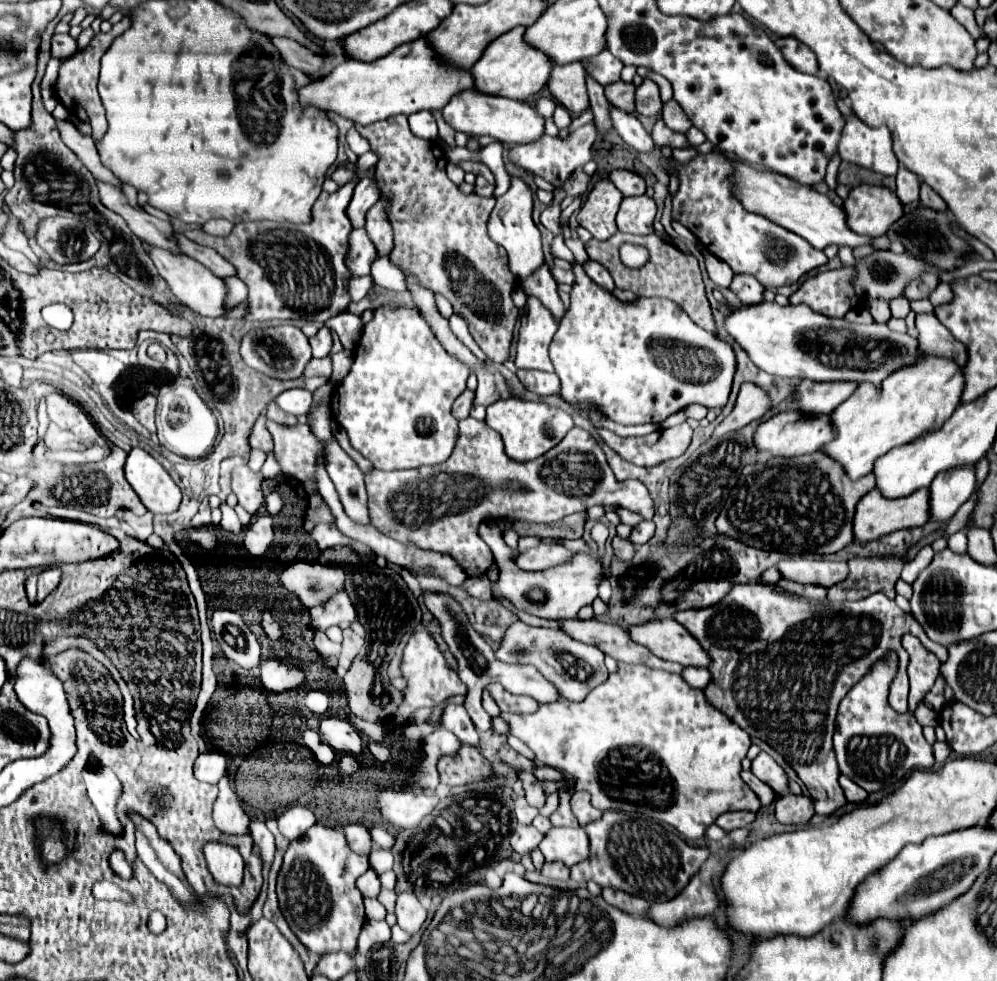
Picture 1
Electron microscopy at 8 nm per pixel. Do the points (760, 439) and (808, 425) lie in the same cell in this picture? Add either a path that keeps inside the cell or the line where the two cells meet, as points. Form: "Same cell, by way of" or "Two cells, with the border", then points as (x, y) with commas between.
Same cell, by way of (793, 434)

